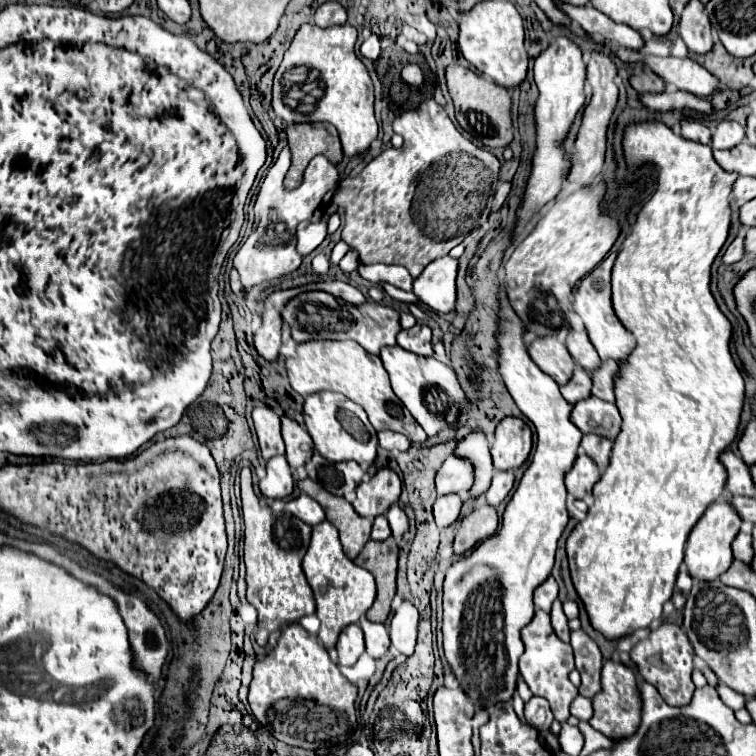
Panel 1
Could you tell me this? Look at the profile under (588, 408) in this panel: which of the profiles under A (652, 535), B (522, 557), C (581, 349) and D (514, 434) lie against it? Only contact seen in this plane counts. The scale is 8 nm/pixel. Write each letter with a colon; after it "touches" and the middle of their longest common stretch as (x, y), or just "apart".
A: touches (621, 421)
B: touches (572, 422)
C: apart
D: apart

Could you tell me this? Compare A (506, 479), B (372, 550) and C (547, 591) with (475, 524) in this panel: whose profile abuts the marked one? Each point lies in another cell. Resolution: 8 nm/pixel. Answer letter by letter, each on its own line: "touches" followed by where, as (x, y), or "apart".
A: touches (488, 504)
B: apart
C: apart

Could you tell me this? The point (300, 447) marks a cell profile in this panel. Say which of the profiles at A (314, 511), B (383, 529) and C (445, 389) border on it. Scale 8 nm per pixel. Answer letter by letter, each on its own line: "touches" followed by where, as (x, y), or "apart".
A: apart
B: apart
C: apart

